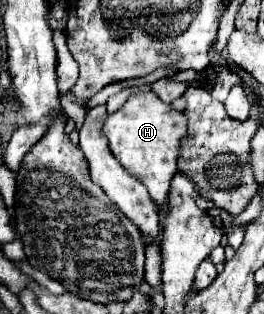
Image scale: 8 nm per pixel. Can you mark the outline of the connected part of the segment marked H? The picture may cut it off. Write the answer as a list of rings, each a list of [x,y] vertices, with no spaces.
[[[138,91],[128,97],[128,101],[104,121],[104,135],[108,147],[118,163],[146,185],[150,199],[156,203],[166,203],[170,191],[170,179],[178,171],[178,139],[186,135],[184,113],[174,111],[168,103],[160,101],[152,91]]]

